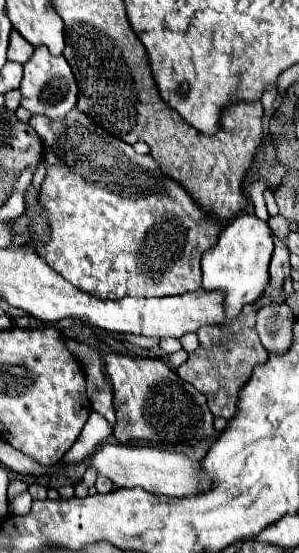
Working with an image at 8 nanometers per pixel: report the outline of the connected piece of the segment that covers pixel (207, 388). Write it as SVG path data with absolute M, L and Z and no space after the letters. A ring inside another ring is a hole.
M256 304L246 306L238 320L234 320L234 324L230 326L230 332L222 332L216 326L202 326L198 330L200 348L192 352L190 358L178 368L178 376L206 396L208 408L214 416L222 416L228 420L234 418L234 414L238 412L238 392L250 380L252 370L260 364L266 364L268 360L268 352L264 350L256 334L256 312Z

